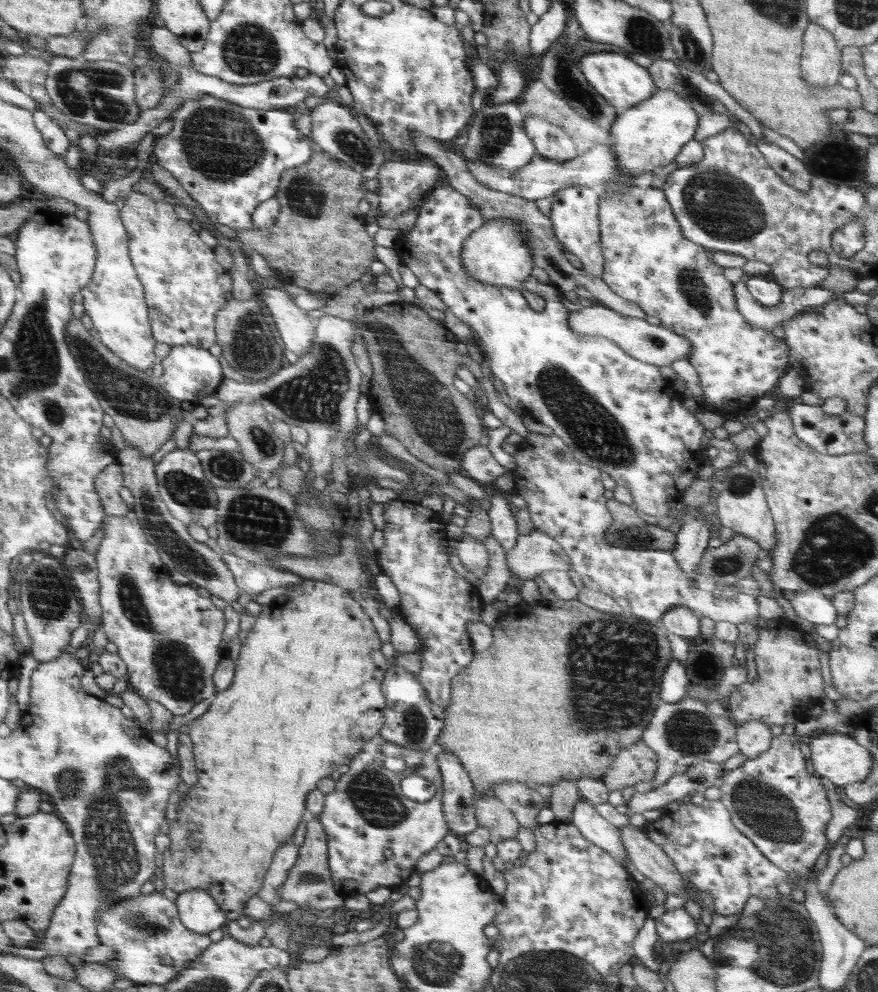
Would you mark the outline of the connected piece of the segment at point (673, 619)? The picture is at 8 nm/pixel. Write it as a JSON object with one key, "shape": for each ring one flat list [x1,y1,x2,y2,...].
{"shape":[[673,606,662,614,659,625,670,633,692,640,700,634,701,616,687,606]]}

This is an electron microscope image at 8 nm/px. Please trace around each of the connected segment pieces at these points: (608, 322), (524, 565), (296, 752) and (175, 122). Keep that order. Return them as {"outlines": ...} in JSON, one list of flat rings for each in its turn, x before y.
{"outlines":[[[594,302,591,307,584,306,578,311,570,312,570,325,574,327,576,335,584,337,603,337,619,344,628,355,635,356,640,362,651,363,655,366,671,366,677,360,688,360,692,354,693,346,690,339,675,334,660,325,650,325,646,319,634,318,620,314,611,307]],[[534,529,527,535,519,535,515,547,505,553,508,570,518,578,535,578,547,570,573,570,570,557,563,551,562,546,550,535]],[[304,578,303,581,290,585,286,594,280,595,270,604,265,605,263,610,256,624,241,641,241,651,235,660,232,684,225,691,217,692,215,698,210,700,206,712,188,724,196,770,200,770,200,778,197,780,198,784,189,786,186,798,180,800,176,812,177,820,169,823,166,831,171,840,169,850,161,853,160,877,164,879,165,888,178,895,190,890,207,891,222,908,226,918,231,921,238,920,244,914,248,902,262,889,275,854,287,844,288,840,292,839,302,814,307,814,306,800,309,794,316,790,323,778,330,777,334,770,346,768,362,752,364,745,371,738,379,736,379,730,385,721,386,701,382,694,381,682,388,670,388,662,380,652,380,640,374,632,374,626,368,614,352,600,352,596,346,592,346,589,332,583]],[[202,95,198,100,182,103,168,118,170,132,155,141,153,155,180,186,202,207,210,220,218,221,234,230,254,230,253,214,263,201,275,196,286,170,311,160,314,140,308,140,294,126,294,118,286,109,258,110,241,107,233,102]]]}

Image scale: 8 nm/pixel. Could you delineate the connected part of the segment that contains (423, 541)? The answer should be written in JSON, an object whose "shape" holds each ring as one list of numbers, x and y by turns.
{"shape":[[397,499,388,502,383,516,386,545,379,549,378,564,400,593,404,622,420,639,422,646,416,651,421,654,419,681,433,703,446,707,451,702,451,682,474,660,475,650,466,626,480,620,483,597,478,588,474,594,472,585,456,576,448,564,448,554,440,550,440,542,446,538,440,512,425,508,420,502]]}

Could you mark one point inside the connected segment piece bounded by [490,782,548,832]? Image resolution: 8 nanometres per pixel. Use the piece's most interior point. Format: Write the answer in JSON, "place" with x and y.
{"place":[525,803]}

